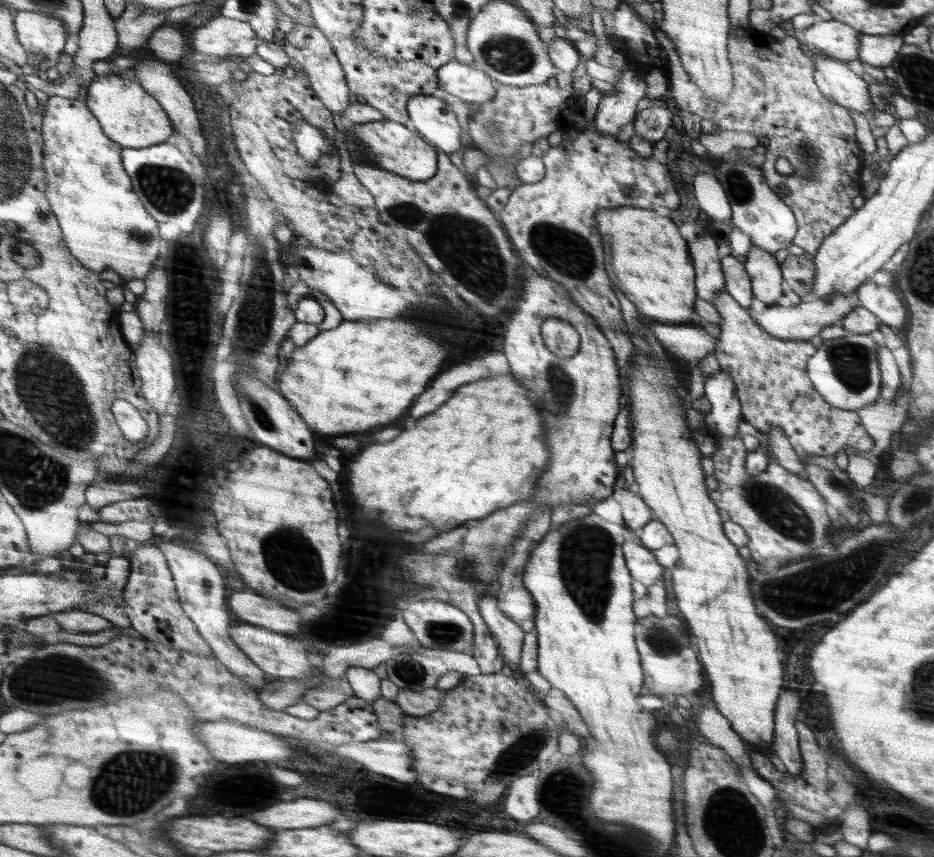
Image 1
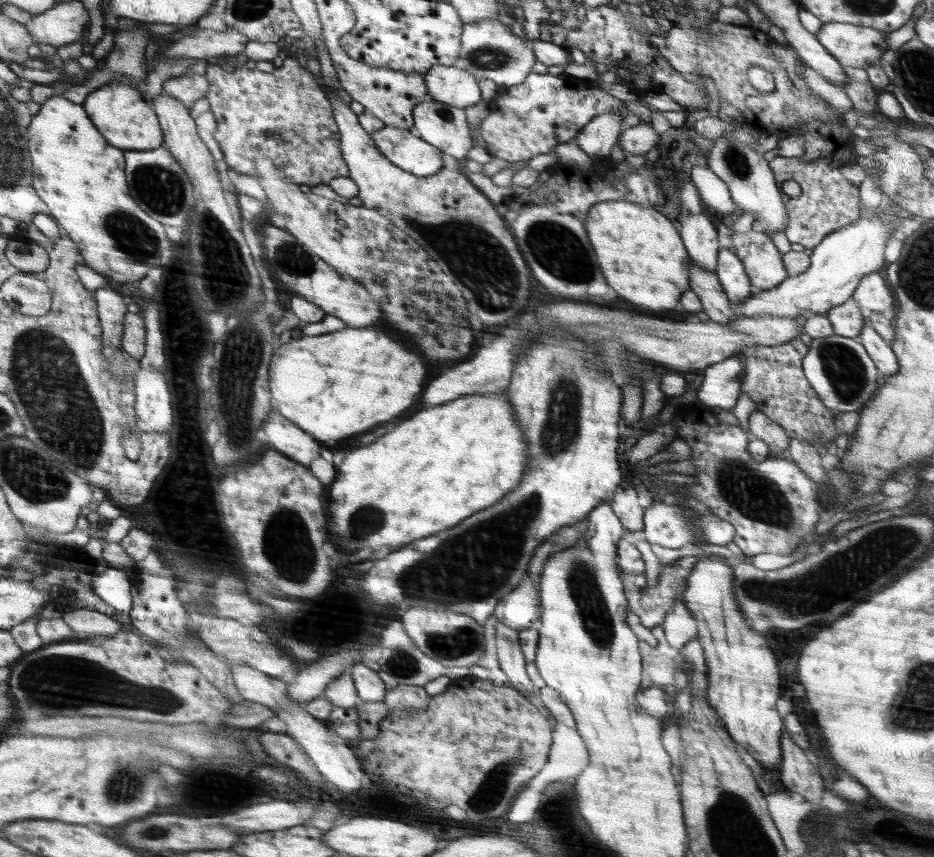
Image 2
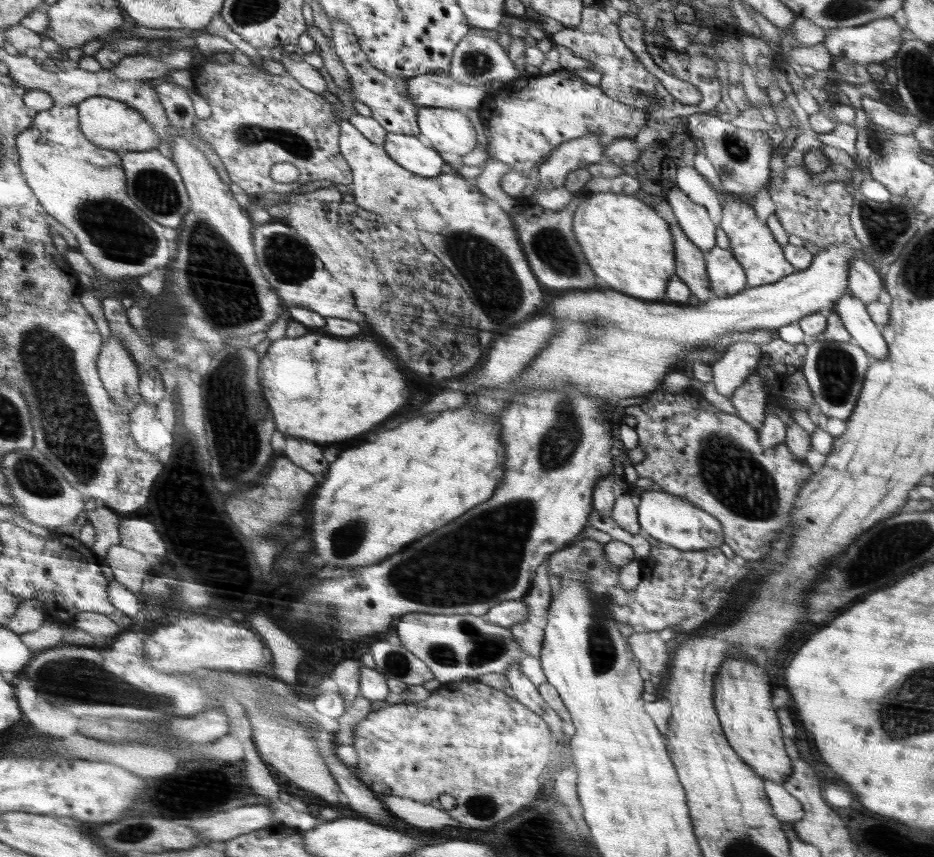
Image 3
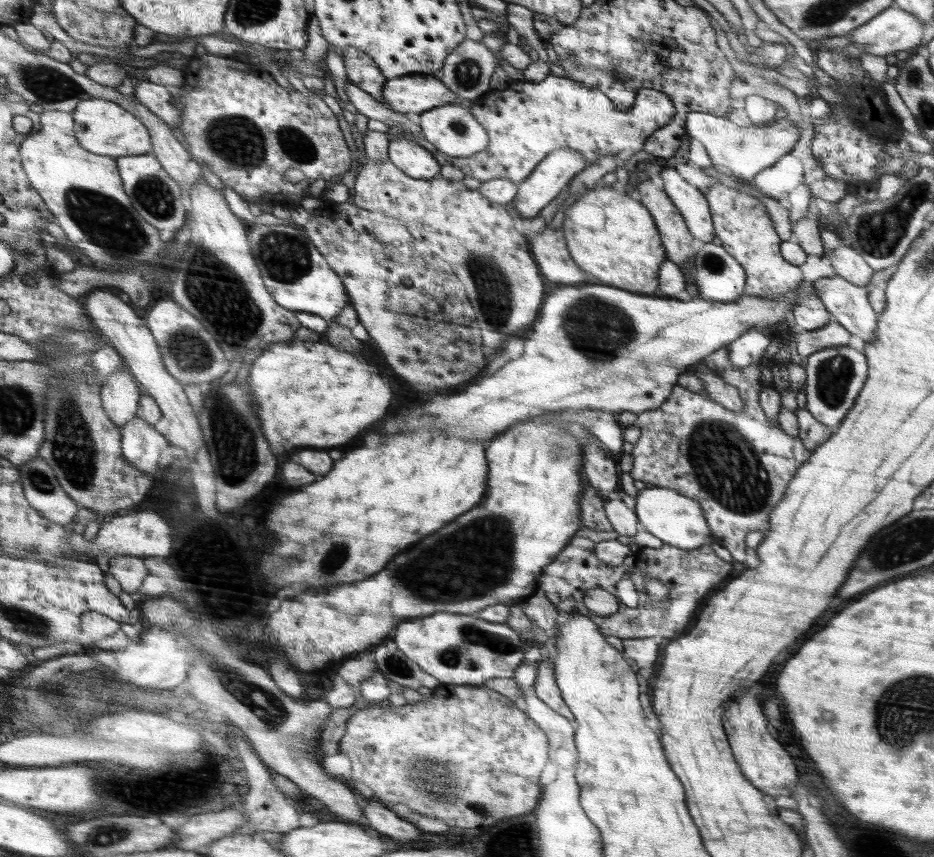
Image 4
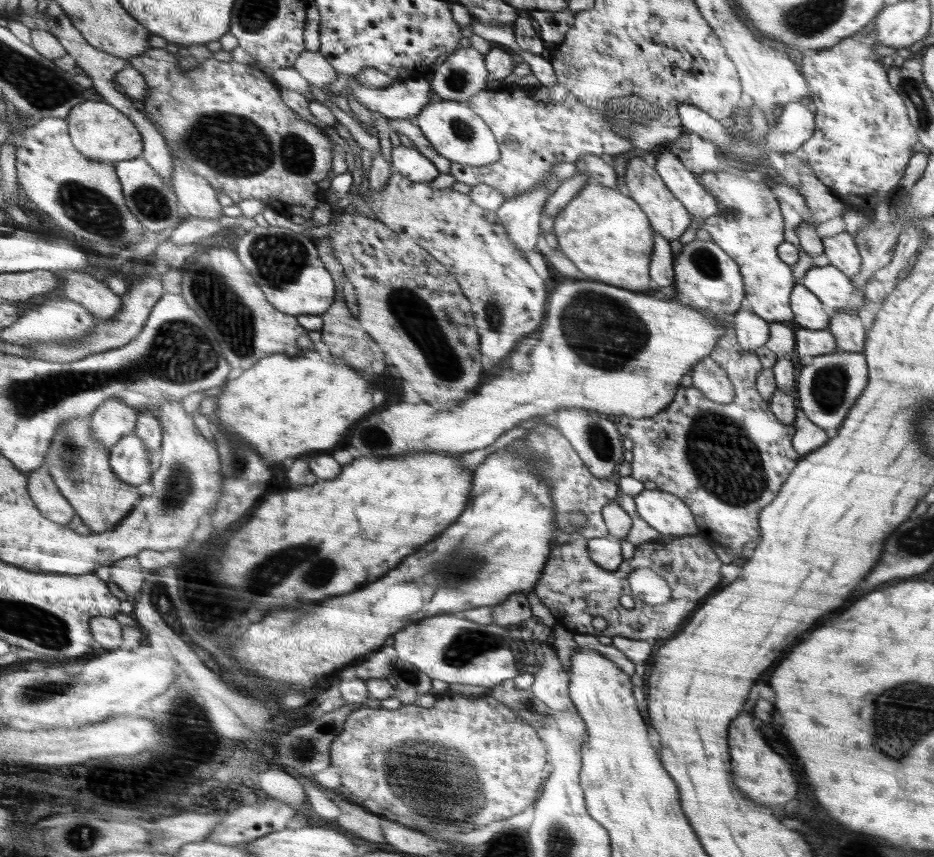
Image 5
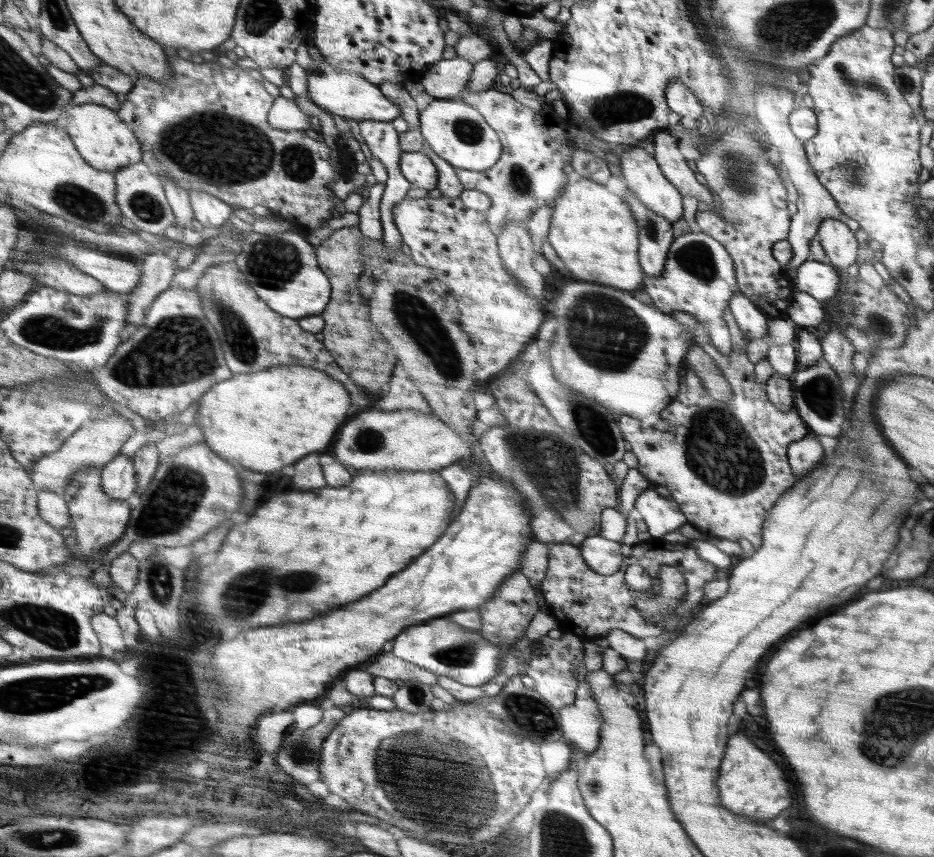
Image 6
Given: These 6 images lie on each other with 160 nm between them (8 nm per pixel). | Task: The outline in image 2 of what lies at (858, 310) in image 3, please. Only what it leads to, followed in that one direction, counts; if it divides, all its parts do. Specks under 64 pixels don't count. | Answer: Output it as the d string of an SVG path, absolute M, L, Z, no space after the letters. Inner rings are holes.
M870 322L862 325L860 334L856 338L860 341L860 344L863 344L881 376L882 374L892 376L898 370L898 357L891 349L891 345L874 330Z

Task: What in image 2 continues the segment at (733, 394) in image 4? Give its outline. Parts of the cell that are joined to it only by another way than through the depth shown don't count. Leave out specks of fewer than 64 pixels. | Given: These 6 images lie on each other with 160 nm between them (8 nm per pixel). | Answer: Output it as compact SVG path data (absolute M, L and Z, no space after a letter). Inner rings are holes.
M752 411L749 416L748 428L753 440L760 439L768 443L770 456L787 457L791 439L786 434L786 430L769 416L762 411Z

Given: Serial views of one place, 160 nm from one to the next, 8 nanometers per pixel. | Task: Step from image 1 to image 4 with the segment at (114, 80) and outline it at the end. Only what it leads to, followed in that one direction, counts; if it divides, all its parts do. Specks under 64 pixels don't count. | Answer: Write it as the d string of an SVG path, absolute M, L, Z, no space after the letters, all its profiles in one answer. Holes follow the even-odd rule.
M93 98L84 100L73 112L75 118L75 136L88 152L96 155L116 156L116 160L124 156L137 156L152 151L150 130L139 118L127 112L114 101Z

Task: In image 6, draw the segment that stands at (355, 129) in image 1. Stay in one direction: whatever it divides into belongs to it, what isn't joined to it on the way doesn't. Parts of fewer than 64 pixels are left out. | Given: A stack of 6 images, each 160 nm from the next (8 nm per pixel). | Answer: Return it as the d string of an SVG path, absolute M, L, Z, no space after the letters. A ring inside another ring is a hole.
M403 152L400 158L400 172L412 186L429 191L436 188L436 180L439 180L439 172L436 172L434 162L422 152Z

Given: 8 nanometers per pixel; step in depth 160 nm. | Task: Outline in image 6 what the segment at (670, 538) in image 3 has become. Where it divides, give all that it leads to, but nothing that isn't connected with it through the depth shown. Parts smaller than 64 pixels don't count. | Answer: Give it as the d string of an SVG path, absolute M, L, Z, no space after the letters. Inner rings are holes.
M648 488L638 495L634 510L647 524L647 531L653 537L653 543L658 543L664 534L678 530L687 523L680 505L672 498L666 499L653 488Z

